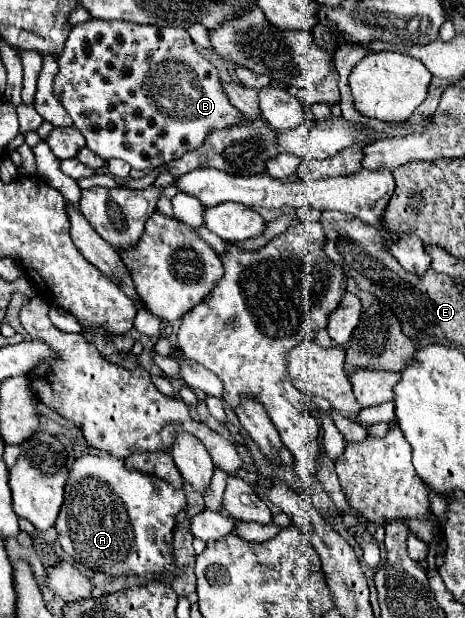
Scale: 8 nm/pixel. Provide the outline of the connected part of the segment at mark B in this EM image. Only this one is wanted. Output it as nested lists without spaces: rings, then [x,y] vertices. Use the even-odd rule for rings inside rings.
[[[89,20],[73,26],[57,64],[59,74],[53,90],[65,104],[75,128],[85,136],[87,146],[103,160],[121,158],[135,170],[159,168],[161,164],[181,158],[185,152],[199,148],[211,130],[221,130],[241,120],[241,114],[229,104],[221,88],[215,66],[195,48],[183,28]],[[159,66],[165,66],[161,74]]]

